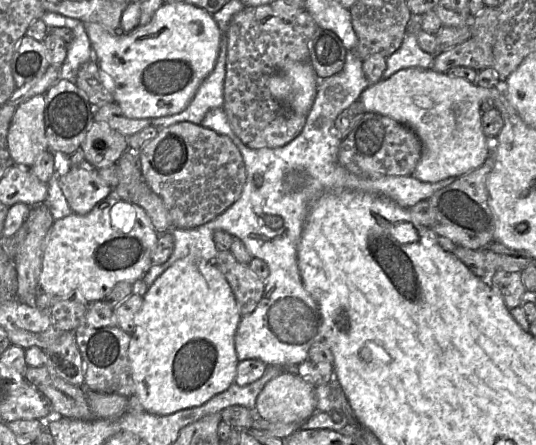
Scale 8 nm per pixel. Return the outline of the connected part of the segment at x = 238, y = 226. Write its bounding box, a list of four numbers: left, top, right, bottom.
[143,51,457,370]

